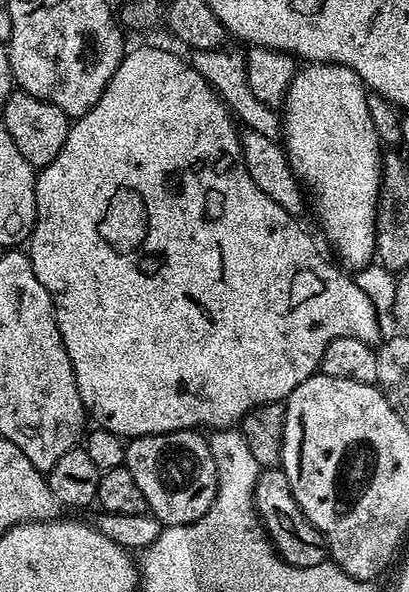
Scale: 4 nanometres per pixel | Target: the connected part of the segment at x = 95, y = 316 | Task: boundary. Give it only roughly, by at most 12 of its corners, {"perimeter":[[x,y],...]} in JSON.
{"perimeter":[[170,49],[36,177],[123,439],[285,402],[380,314]]}

